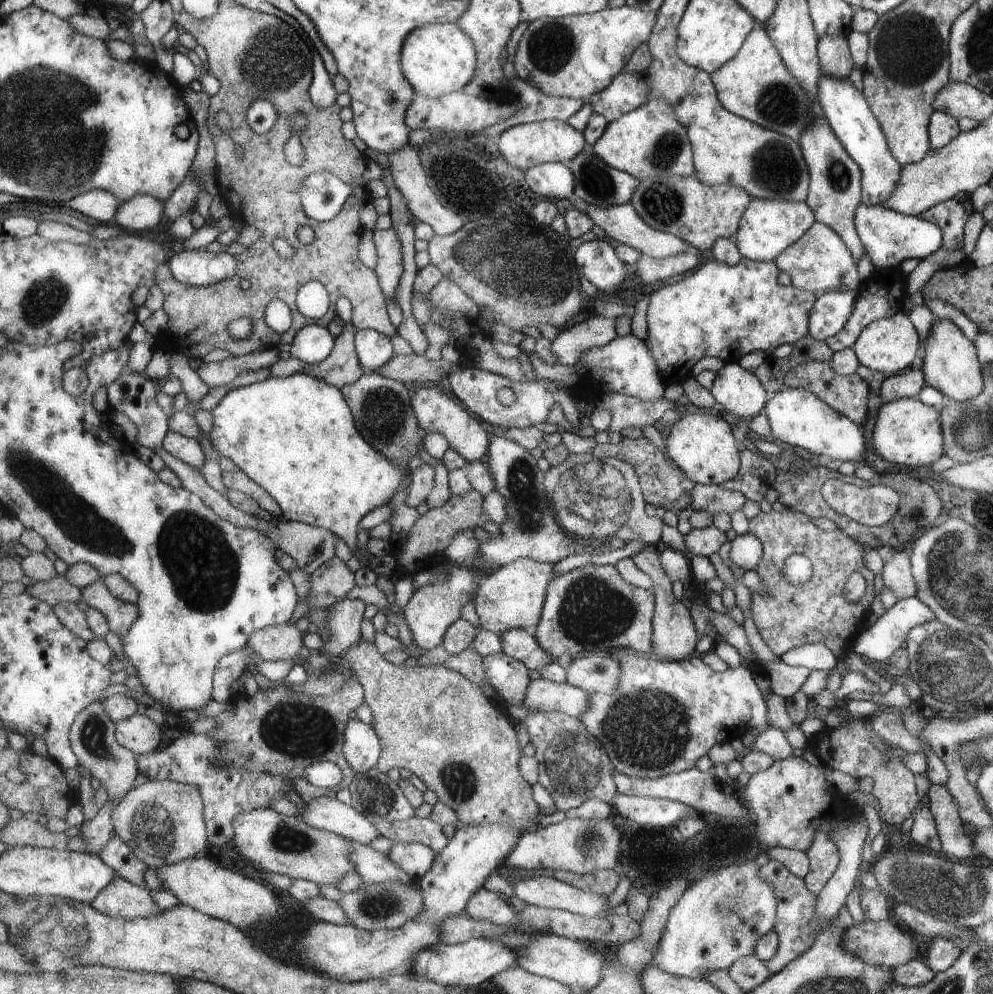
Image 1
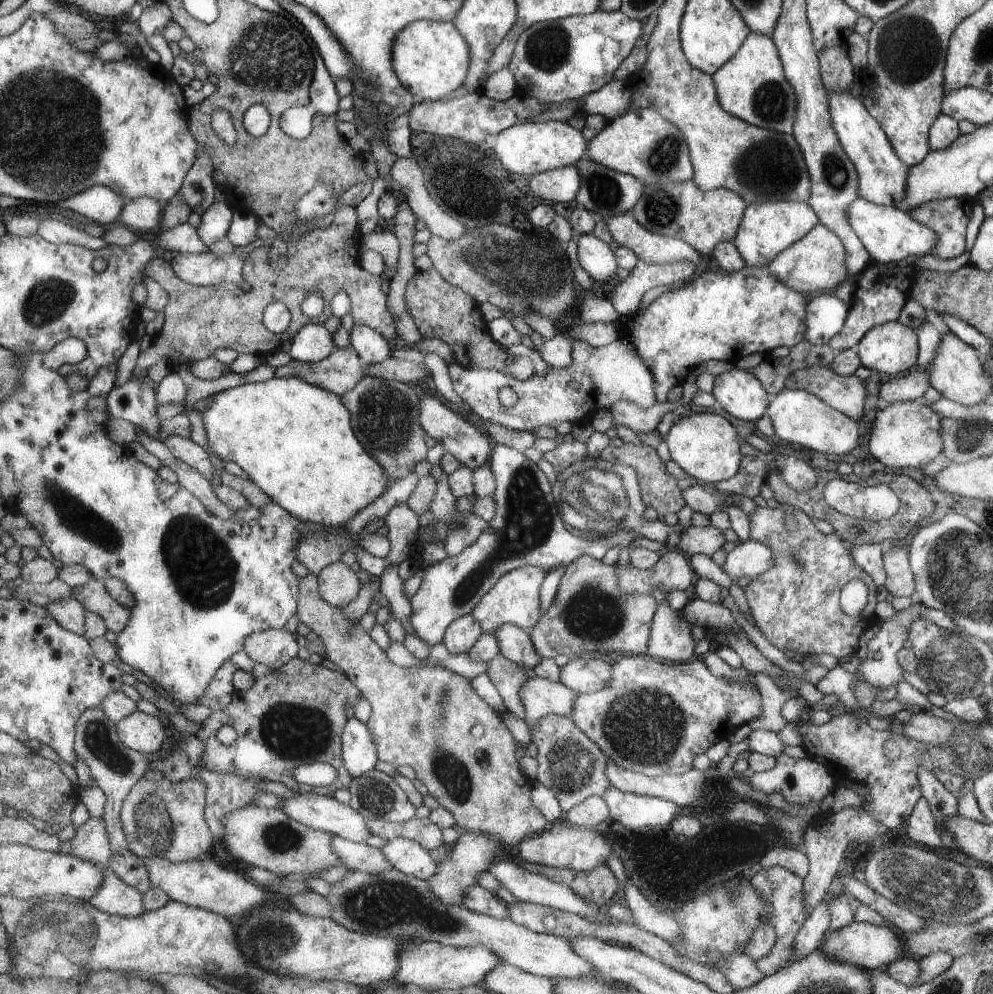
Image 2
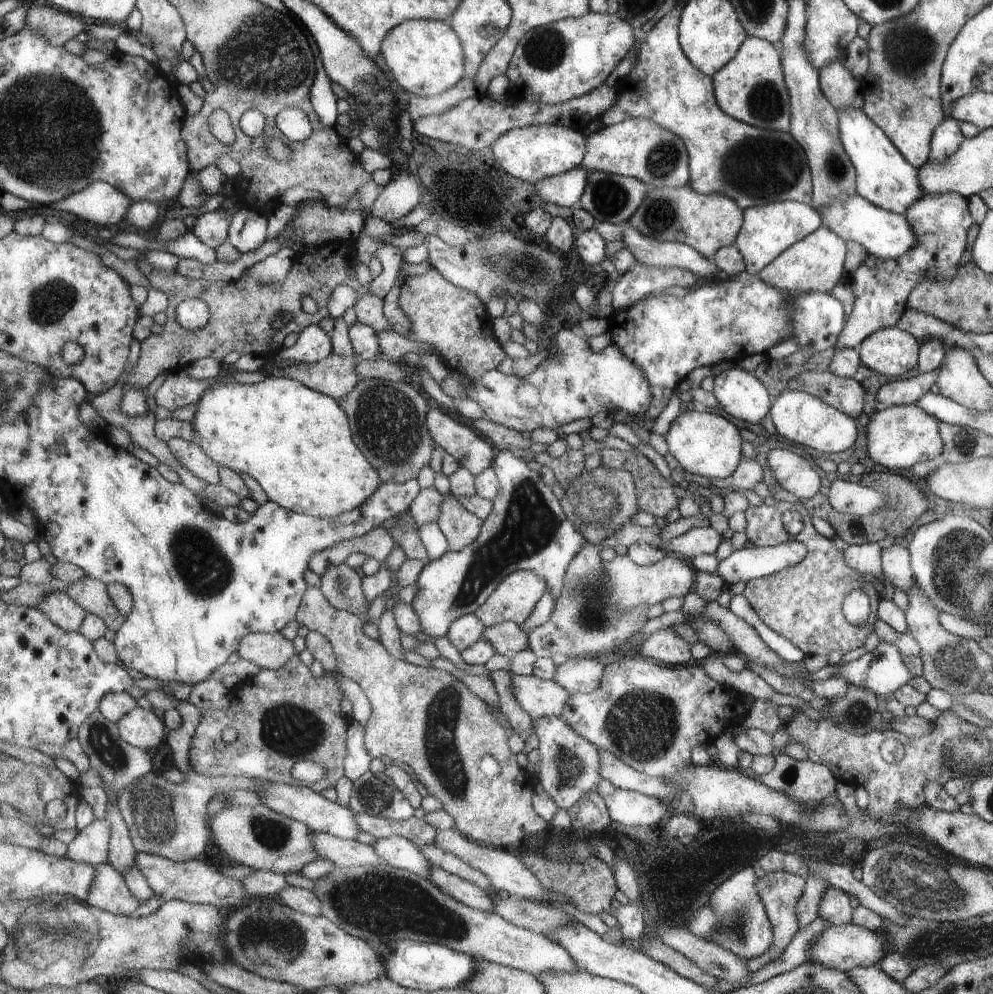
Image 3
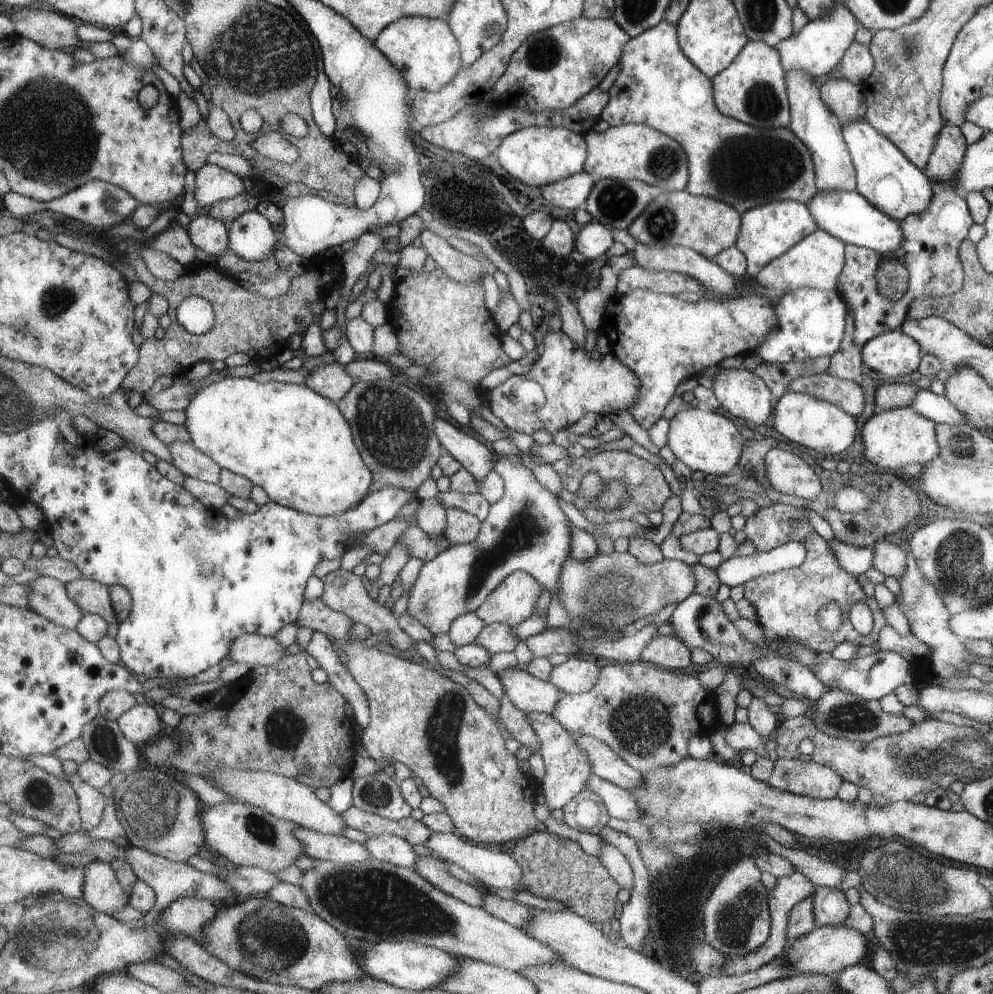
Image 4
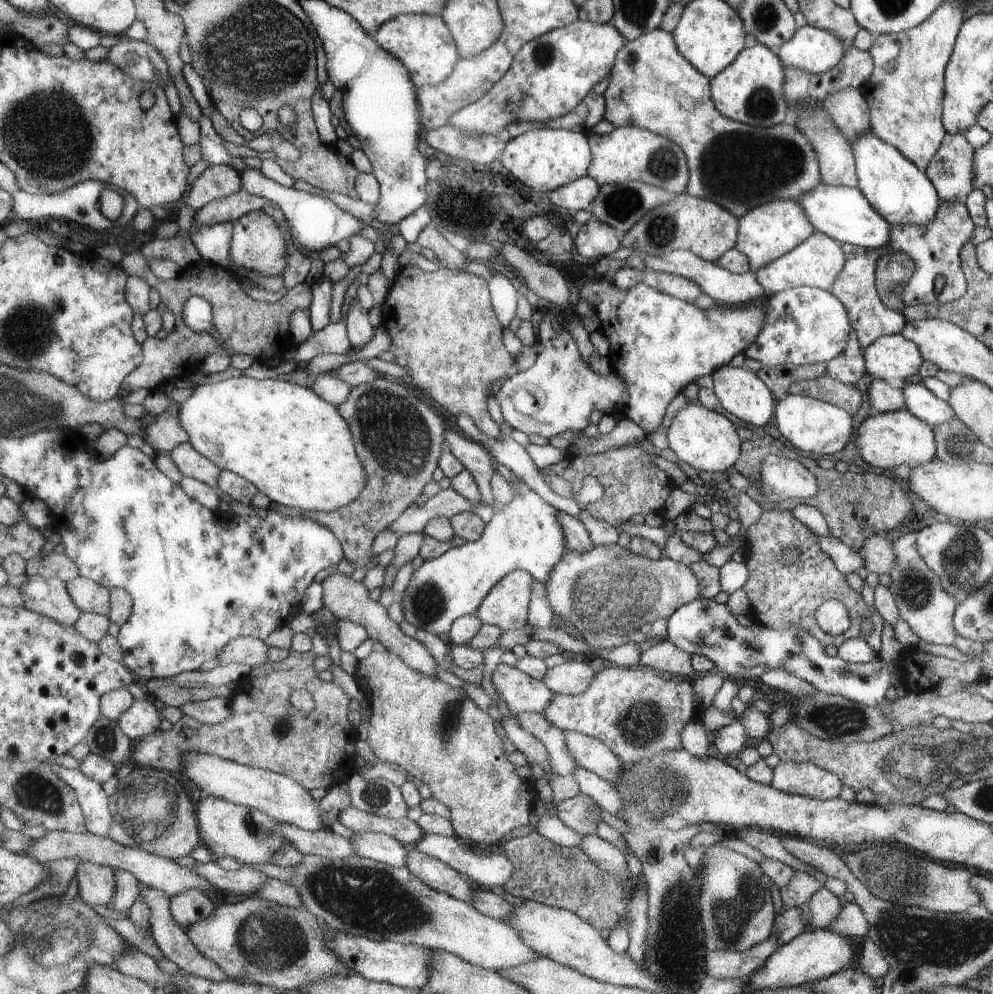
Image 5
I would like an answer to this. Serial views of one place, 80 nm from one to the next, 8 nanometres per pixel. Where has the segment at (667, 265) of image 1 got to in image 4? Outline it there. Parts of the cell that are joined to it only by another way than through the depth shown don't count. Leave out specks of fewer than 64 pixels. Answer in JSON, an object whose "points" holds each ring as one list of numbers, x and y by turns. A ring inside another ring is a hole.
{"points":[[635,263,618,274,615,294,621,298,633,290,650,290,666,295,674,295,677,292,697,293,699,284,695,282,695,278,683,273,647,269]]}

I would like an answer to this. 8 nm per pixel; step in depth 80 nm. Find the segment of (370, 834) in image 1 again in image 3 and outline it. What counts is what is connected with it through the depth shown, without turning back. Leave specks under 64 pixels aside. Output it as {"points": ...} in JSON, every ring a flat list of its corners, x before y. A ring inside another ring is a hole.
{"points":[[272,782,267,788,259,791,259,794,261,794,262,804,273,808,279,814,290,817,292,820,307,824,315,831,351,840,356,840,357,834,361,832,361,826,355,818,355,812,350,807,325,799,321,794,311,789,309,785,298,786,285,784,285,782]]}

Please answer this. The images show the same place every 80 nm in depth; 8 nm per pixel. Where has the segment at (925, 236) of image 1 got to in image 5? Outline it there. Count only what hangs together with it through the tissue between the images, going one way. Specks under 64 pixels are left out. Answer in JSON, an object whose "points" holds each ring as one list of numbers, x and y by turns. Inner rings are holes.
{"points":[[820,183,814,191,799,196,796,201,810,218,815,231,821,232,841,244,873,250,885,248,891,242,892,228,886,218,875,212,870,202,856,187,827,186]]}

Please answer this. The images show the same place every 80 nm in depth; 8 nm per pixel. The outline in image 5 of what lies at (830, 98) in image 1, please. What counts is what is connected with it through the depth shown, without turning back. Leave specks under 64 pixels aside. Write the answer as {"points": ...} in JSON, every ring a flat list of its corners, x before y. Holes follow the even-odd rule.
{"points":[[865,132,855,142,850,142,853,149,855,173,857,174,857,189,866,197,879,216,886,218,890,226,925,226,937,215,941,198,933,187,930,178,913,165,893,145,880,140,873,132]]}

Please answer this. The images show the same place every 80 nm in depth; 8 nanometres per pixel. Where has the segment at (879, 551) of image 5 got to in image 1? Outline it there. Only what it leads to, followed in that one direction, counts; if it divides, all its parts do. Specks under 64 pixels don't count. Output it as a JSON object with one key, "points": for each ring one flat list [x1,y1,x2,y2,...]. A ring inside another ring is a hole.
{"points":[[908,550,894,551,891,560,883,564,883,585,891,590,897,599,914,597,916,592,909,556]]}

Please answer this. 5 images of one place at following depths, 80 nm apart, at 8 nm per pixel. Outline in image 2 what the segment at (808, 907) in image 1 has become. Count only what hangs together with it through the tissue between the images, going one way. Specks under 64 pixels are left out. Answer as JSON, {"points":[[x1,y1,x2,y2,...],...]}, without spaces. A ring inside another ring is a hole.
{"points":[[771,866,767,869,761,868,759,872,753,874,752,878,749,878,749,882,763,896,763,900,767,900,769,922,773,925,776,935,774,947,771,948,771,952,767,956,763,956,755,961,757,970,761,970,764,976,769,976,789,963,793,952,795,952,795,936,798,935,799,928,807,920,808,915,805,912,805,908,803,908,802,878,795,876,794,873,781,868,781,866]]}

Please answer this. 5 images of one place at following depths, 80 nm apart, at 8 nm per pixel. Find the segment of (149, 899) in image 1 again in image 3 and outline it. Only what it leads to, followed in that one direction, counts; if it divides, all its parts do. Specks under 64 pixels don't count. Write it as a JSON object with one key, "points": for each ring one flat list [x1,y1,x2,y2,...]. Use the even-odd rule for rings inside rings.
{"points":[[101,864,91,888,88,904,117,915,131,917,140,907,138,897,127,886,124,876,113,864]]}

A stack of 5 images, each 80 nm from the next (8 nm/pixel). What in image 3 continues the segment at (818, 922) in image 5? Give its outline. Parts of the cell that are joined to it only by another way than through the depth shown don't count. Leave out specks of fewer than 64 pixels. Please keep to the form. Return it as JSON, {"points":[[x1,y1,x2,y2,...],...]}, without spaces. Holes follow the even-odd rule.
{"points":[[827,887,819,900,817,915,828,925,843,925,851,923,852,909,849,906,849,896,838,889]]}

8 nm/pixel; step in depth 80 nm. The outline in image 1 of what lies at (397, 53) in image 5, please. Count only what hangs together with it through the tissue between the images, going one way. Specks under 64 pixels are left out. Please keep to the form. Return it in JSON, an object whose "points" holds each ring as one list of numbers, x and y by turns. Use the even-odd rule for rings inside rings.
{"points":[[457,23,425,24,407,36,402,64,403,72,416,92,440,98,463,91,472,82,479,70,479,50,473,38]]}

